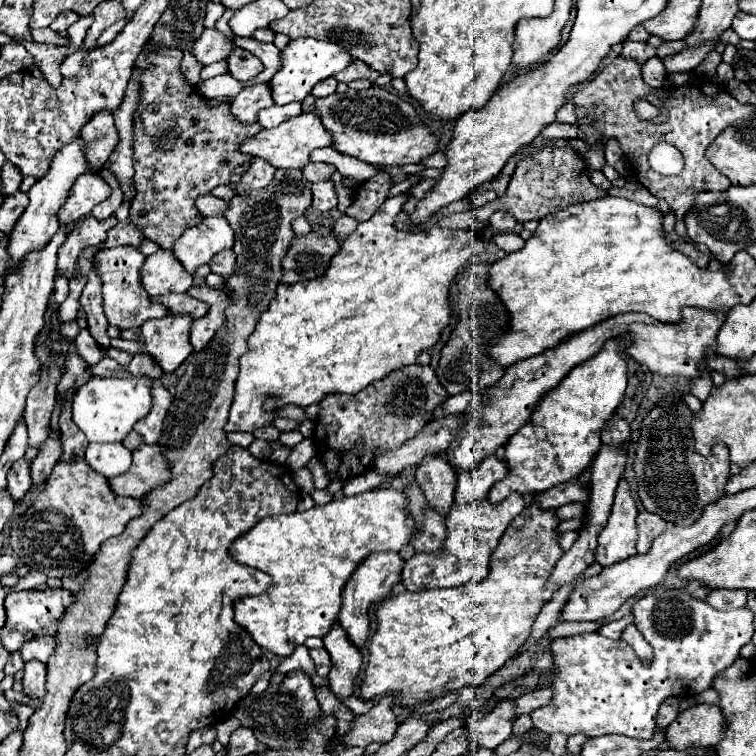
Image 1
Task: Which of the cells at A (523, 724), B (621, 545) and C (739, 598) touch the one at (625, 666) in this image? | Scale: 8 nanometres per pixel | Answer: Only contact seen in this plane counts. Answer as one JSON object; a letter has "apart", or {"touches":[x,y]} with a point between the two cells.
{"A":{"touches":[531,720]},"B":"apart","C":{"touches":[722,609]}}

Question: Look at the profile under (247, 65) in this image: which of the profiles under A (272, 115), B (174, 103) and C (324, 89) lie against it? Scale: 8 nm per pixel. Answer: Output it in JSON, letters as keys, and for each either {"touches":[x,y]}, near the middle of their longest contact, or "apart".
{"A":"apart","B":"apart","C":"apart"}

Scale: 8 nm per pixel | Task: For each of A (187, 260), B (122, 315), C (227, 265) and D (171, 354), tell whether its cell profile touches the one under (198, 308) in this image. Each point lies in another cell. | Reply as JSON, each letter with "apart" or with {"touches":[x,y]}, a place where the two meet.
{"A":"apart","B":{"touches":[161,304]},"C":"apart","D":{"touches":[181,315]}}

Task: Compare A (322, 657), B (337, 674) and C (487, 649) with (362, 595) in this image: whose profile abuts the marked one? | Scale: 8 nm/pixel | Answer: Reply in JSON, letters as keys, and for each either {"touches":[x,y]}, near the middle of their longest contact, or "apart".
{"A":"apart","B":{"touches":[347,634]},"C":{"touches":[383,599]}}

